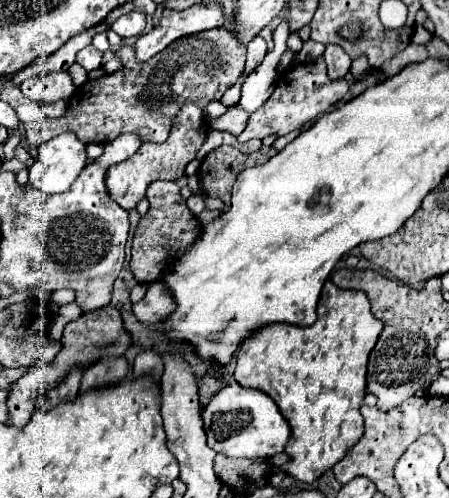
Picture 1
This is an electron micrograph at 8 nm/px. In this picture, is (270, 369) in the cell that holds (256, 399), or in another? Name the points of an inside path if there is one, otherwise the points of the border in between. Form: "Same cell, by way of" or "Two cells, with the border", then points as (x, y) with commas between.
Two cells, with the border (233, 380), (239, 382), (242, 386), (262, 390), (276, 403), (276, 406), (278, 406), (292, 429), (292, 437), (288, 440), (284, 452)

